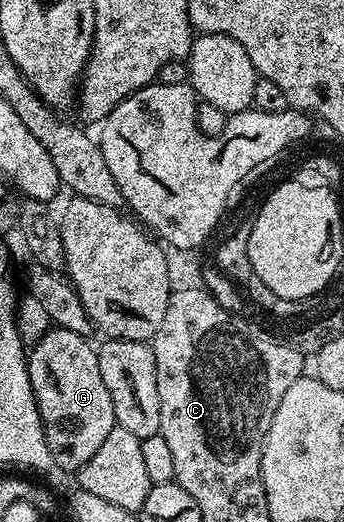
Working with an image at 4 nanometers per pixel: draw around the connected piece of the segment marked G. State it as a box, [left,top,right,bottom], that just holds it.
[27,327,117,474]

